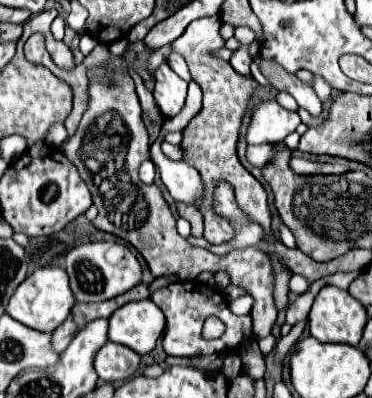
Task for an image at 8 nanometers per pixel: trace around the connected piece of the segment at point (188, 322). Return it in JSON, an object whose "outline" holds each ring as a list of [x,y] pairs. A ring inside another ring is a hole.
{"outline":[[[198,280],[168,284],[160,290],[156,290],[150,298],[166,316],[166,330],[164,330],[162,346],[164,346],[164,352],[170,356],[204,356],[204,354],[214,354],[214,352],[238,350],[240,344],[244,342],[244,328],[246,328],[246,340],[252,336],[252,318],[234,316],[228,308],[226,296],[222,292],[216,292],[216,296],[214,296],[214,290]],[[208,316],[216,316],[226,324],[224,334],[216,340],[202,338],[202,324]]]}

